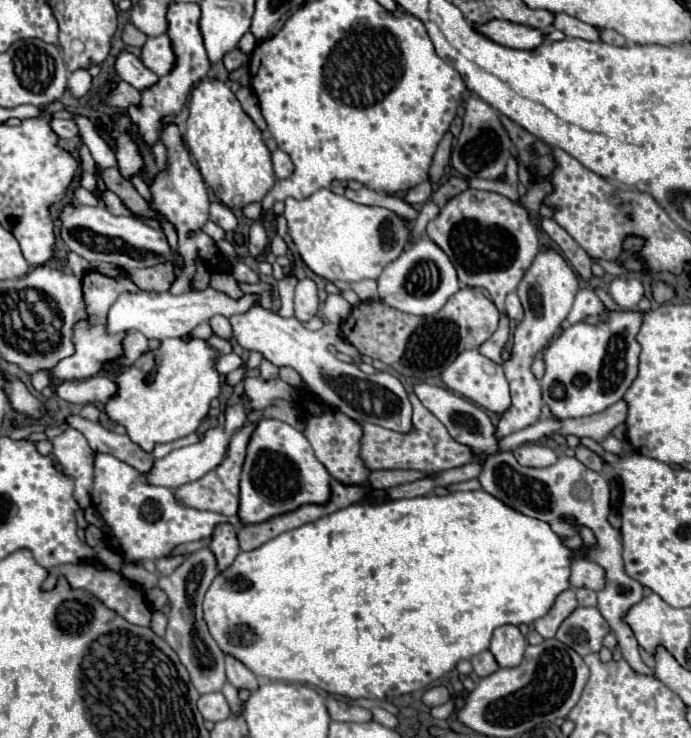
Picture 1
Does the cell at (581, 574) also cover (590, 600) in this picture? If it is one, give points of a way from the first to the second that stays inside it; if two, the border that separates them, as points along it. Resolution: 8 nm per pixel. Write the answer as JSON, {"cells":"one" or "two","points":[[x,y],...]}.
{"cells":"two","points":[[574,589],[586,587],[586,589],[591,589],[592,591],[597,592]]}

